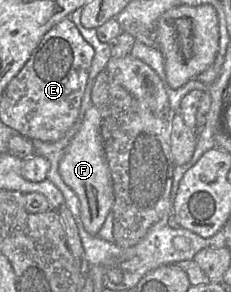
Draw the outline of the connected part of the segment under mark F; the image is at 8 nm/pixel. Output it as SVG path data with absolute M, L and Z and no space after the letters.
M92 105L86 111L80 129L65 148L59 162L59 174L79 199L80 218L84 229L96 236L111 211L114 192L101 136L101 117L95 106Z

